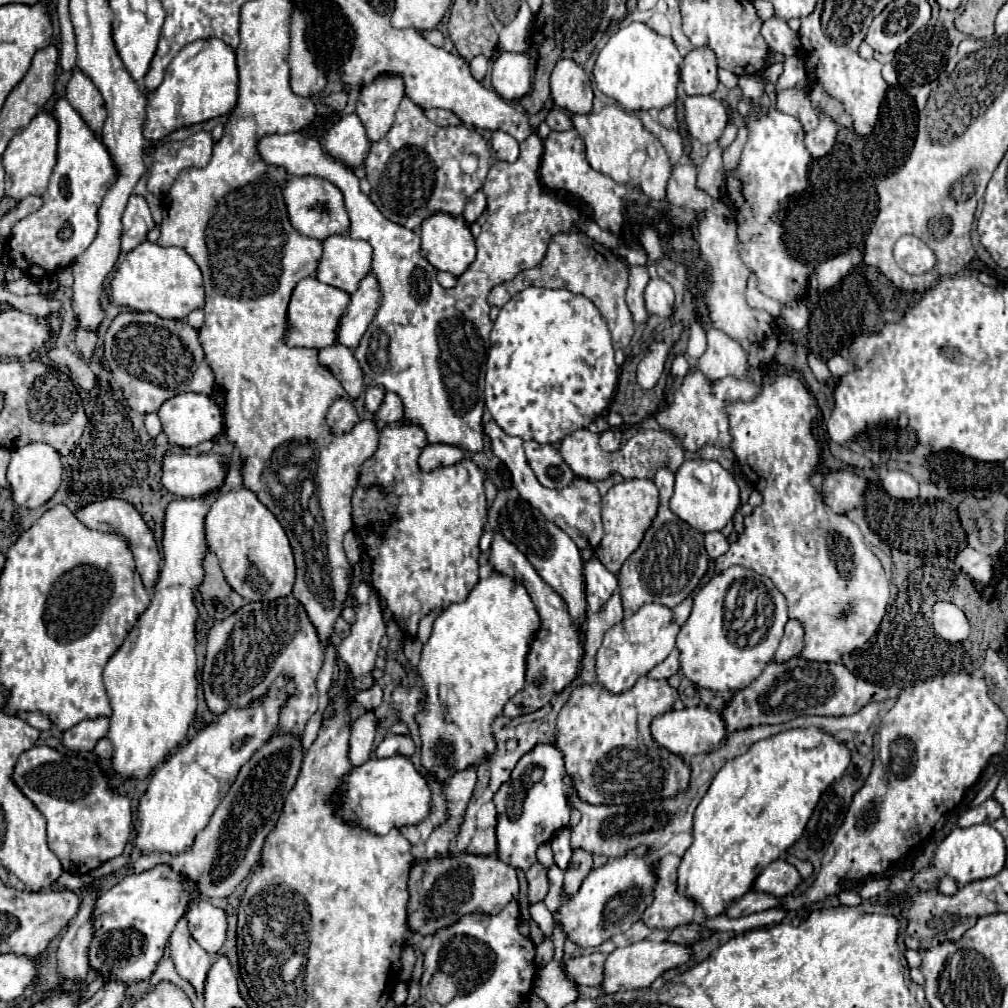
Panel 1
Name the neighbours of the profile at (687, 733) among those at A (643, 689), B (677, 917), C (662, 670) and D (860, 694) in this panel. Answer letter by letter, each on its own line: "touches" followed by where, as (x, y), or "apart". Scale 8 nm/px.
A: touches (654, 739)
B: apart
C: apart
D: touches (722, 721)

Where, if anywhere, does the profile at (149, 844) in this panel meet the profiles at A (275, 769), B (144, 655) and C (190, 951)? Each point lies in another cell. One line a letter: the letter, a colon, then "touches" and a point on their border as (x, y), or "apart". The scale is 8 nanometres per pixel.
A: touches (216, 806)
B: touches (166, 758)
C: apart

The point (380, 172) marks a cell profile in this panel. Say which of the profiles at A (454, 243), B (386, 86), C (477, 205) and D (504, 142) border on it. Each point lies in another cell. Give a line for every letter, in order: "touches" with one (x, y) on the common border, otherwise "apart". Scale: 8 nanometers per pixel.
A: touches (437, 213)
B: touches (392, 122)
C: touches (468, 199)
D: touches (490, 148)

